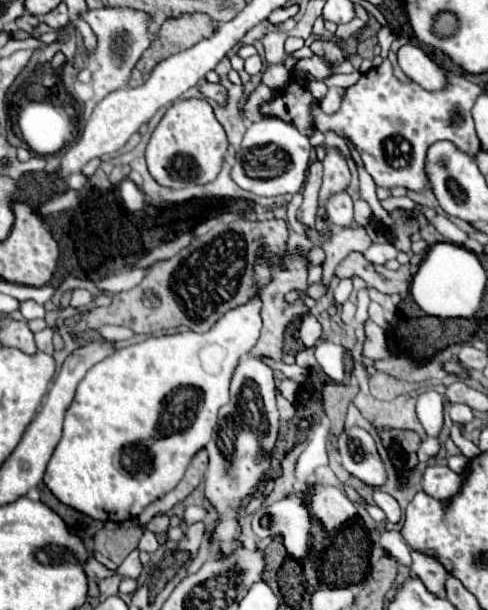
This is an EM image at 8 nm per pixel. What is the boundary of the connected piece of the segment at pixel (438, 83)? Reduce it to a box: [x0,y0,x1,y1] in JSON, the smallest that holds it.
[398,44,446,90]

